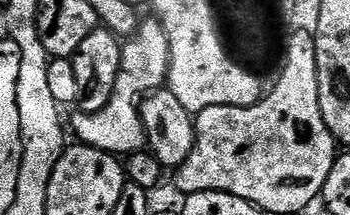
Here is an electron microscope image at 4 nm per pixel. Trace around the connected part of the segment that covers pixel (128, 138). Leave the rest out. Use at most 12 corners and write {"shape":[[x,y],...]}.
{"shape":[[156,19],[121,46],[103,111],[74,112],[72,136],[104,153],[142,152],[141,102],[168,82]]}

